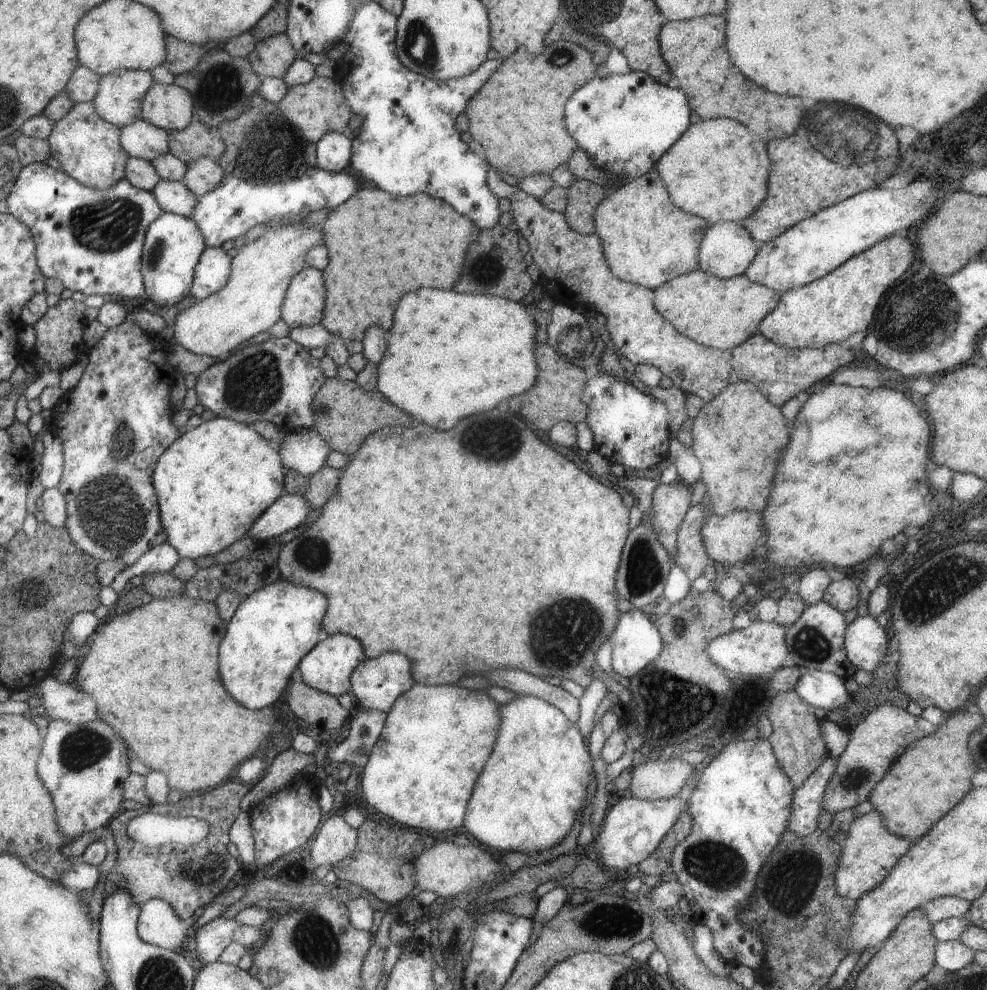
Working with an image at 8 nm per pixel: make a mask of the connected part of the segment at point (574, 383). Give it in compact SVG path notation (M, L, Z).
M540 343L536 347L536 358L540 375L537 377L535 386L522 395L510 398L506 404L510 404L510 408L518 414L526 418L534 418L534 422L538 422L538 427L545 430L563 421L570 421L574 424L584 422L589 414L589 408L584 402L584 388L590 380L591 371L567 360L548 343Z

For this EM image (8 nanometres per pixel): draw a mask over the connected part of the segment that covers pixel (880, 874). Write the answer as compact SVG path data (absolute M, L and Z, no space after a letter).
M876 809L858 816L856 822L850 825L846 840L842 842L843 854L835 876L837 894L853 901L862 899L867 892L878 887L914 844L910 839L890 832L883 814Z

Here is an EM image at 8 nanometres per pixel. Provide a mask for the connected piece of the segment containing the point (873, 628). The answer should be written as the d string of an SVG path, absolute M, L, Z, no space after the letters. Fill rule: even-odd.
M872 615L857 616L847 626L845 647L849 661L858 669L876 672L888 648L888 636Z

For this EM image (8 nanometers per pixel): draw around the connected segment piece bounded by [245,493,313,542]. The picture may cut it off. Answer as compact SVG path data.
M284 493L270 508L260 516L251 530L245 535L257 542L264 542L269 538L284 534L298 528L313 506L303 494Z

